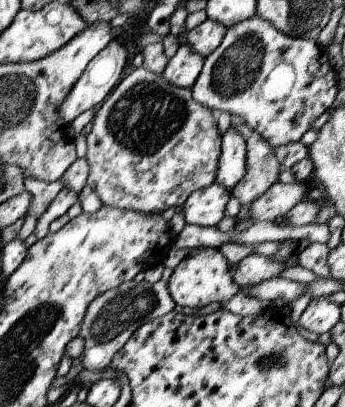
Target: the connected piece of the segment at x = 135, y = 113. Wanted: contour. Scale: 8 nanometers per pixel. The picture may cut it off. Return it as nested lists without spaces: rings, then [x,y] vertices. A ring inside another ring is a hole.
[[[138,67],[130,75],[125,76],[123,80],[119,81],[119,84],[113,88],[113,90],[104,98],[101,103],[101,108],[95,112],[91,121],[92,129],[89,132],[86,143],[87,153],[86,159],[89,163],[89,174],[87,177],[87,185],[89,185],[101,199],[103,205],[109,205],[116,209],[125,209],[128,211],[139,211],[140,213],[162,213],[168,208],[177,208],[177,206],[183,206],[185,201],[189,198],[193,192],[207,188],[207,186],[214,183],[217,163],[219,155],[222,149],[222,136],[217,129],[217,114],[210,108],[199,104],[192,95],[192,89],[184,89],[175,85],[171,85],[170,82],[163,75],[153,74],[145,67]]]

